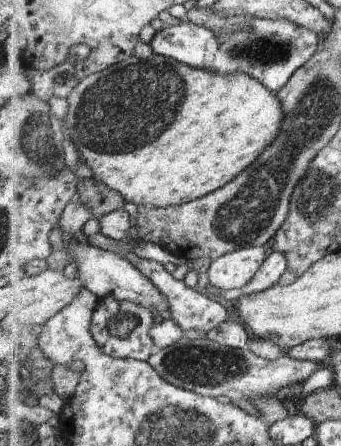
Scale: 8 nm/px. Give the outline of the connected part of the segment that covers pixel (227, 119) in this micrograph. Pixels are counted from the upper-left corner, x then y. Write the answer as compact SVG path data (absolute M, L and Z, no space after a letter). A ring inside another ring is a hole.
M136 56L125 59L123 62L106 70L95 72L83 78L67 97L69 117L64 118L67 136L78 150L81 161L92 170L97 181L104 183L107 187L115 189L121 193L129 203L134 203L138 208L147 205L153 207L169 207L171 205L183 205L196 199L213 193L221 187L225 187L231 179L235 179L245 167L249 167L253 161L259 159L259 155L273 141L277 141L277 135L281 131L281 123L285 119L283 107L277 94L273 93L269 87L265 87L259 79L247 75L247 73L215 73L215 71L205 71L205 69L195 69L186 63L169 59L167 57L155 57L155 59L140 60Z

